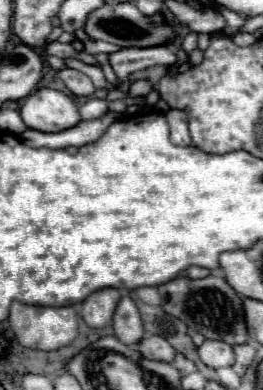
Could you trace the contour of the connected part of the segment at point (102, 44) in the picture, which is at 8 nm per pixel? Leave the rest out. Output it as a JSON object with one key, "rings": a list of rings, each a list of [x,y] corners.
{"rings":[[[80,39],[80,43],[84,45],[84,51],[86,51],[86,53],[92,53],[92,55],[96,55],[96,53],[114,53],[114,51],[118,51],[118,45],[110,45],[110,43],[106,43],[106,41]]]}

